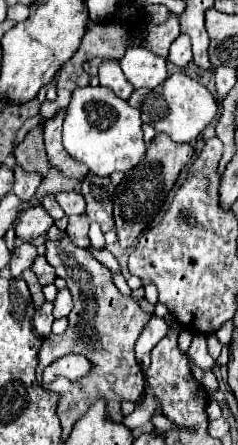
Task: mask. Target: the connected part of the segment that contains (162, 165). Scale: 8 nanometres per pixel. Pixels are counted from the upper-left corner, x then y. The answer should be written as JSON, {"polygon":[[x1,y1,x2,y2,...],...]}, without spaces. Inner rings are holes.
{"polygon":[[157,133,147,149,145,159,131,171,131,175,125,175,123,181,117,185,113,195,113,219,117,241,123,249,131,247,135,239,151,225,153,217,157,217,169,189,179,177,179,171,193,159,193,153,195,151,191,145,175,143,169,137,165,137,165,133]]}

